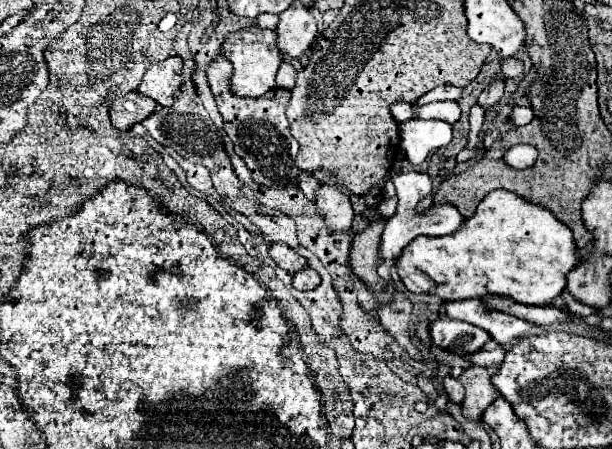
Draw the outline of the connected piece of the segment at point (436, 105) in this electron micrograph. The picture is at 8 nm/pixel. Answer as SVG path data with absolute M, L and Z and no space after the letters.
M434 101L416 111L418 119L440 119L454 125L460 119L460 105L456 101Z

